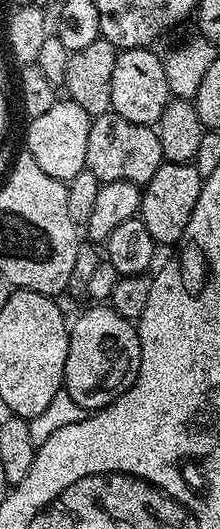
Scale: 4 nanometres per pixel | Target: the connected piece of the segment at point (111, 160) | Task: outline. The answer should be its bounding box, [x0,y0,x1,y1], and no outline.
[86,112,164,186]

